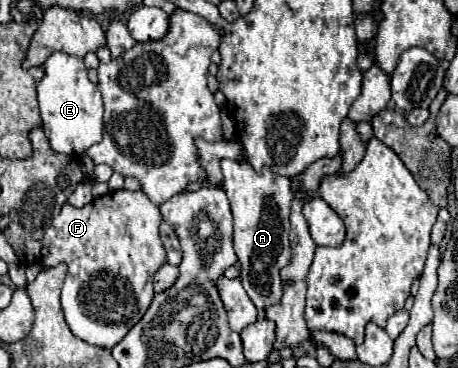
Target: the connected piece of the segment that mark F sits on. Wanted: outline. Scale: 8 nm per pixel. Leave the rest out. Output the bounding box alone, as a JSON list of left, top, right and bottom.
[43,190,165,348]

